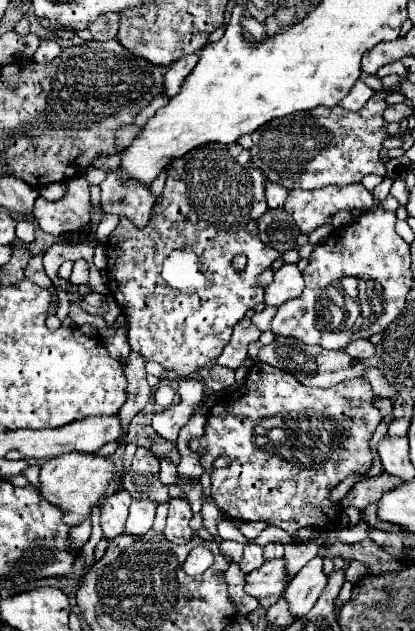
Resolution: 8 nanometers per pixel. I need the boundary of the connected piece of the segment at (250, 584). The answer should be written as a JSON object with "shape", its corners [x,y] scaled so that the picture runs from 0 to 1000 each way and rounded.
{"shape":[[[653,886],[590,911],[590,940],[614,946],[629,962],[653,962],[687,937],[687,889]]]}

